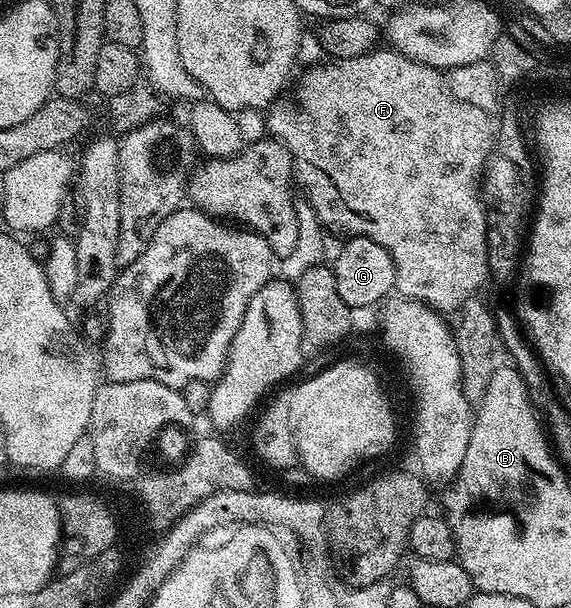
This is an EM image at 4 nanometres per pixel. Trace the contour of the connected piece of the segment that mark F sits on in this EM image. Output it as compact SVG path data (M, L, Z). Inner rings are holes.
M377 49L366 53L362 57L350 57L349 59L332 59L331 61L324 61L328 63L320 63L317 67L312 67L300 80L296 83L296 103L282 103L282 101L276 101L272 104L268 115L268 131L267 134L273 139L279 139L283 143L284 148L290 153L292 161L302 161L306 165L312 165L314 169L318 169L316 165L320 163L324 169L328 169L332 173L332 181L336 183L336 191L342 199L342 203L356 215L364 215L368 219L366 227L370 227L370 233L372 233L372 239L378 241L378 245L382 245L390 253L390 257L394 261L396 266L396 286L395 290L399 292L405 299L413 299L419 303L424 303L428 307L433 307L436 311L441 313L449 313L448 311L454 310L454 313L459 312L464 302L471 300L473 296L481 290L481 279L484 279L484 273L488 270L488 208L484 205L484 197L482 193L474 193L474 177L470 177L470 161L462 161L462 155L454 155L454 100L455 97L448 92L448 85L445 76L441 74L439 70L425 63L419 63L414 61L410 57L401 55L399 51L393 51L391 49Z

